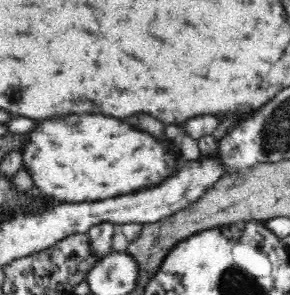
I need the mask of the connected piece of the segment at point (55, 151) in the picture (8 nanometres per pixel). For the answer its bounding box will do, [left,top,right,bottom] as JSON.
[20,114,182,204]

